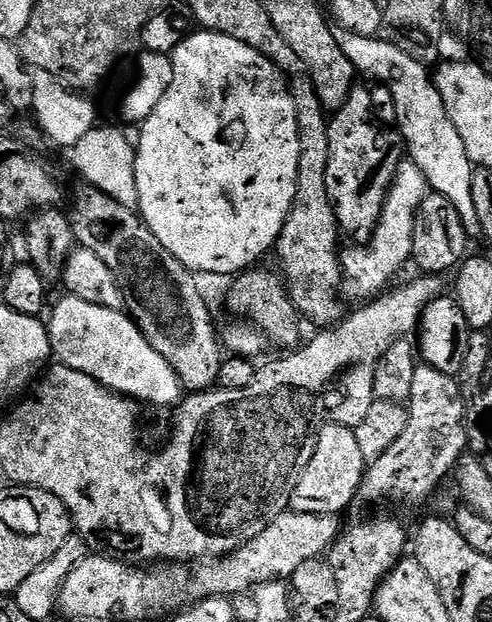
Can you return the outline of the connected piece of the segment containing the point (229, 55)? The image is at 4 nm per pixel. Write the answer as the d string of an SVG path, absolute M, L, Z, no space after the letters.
M197 30L189 35L182 45L178 45L178 49L172 52L170 58L174 65L174 81L170 81L170 89L166 89L162 101L154 105L154 113L150 113L150 117L144 120L139 128L140 143L138 141L135 146L138 213L150 229L150 233L154 233L154 237L158 237L158 241L166 245L168 252L189 271L199 273L201 276L204 274L236 277L255 268L259 264L256 262L267 251L271 252L275 248L288 216L292 213L292 206L296 204L300 134L292 91L288 88L288 80L285 79L284 74L265 55L258 53L258 49L217 31Z

